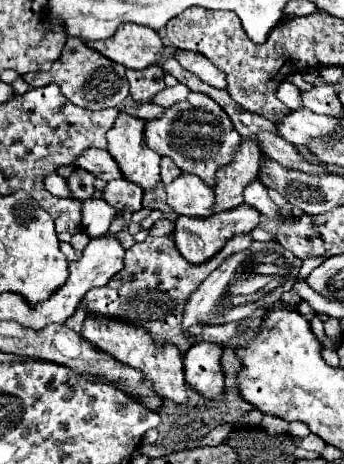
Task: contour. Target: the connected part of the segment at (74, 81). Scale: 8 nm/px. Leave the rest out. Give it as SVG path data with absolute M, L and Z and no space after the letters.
M68 38L62 50L62 56L52 64L48 72L38 74L26 74L22 76L24 82L28 82L32 88L42 88L48 84L58 84L62 88L62 94L74 102L80 108L88 110L104 110L110 106L120 106L128 96L128 80L126 80L126 68L112 62L110 58L102 56L100 52L88 48L78 38Z

